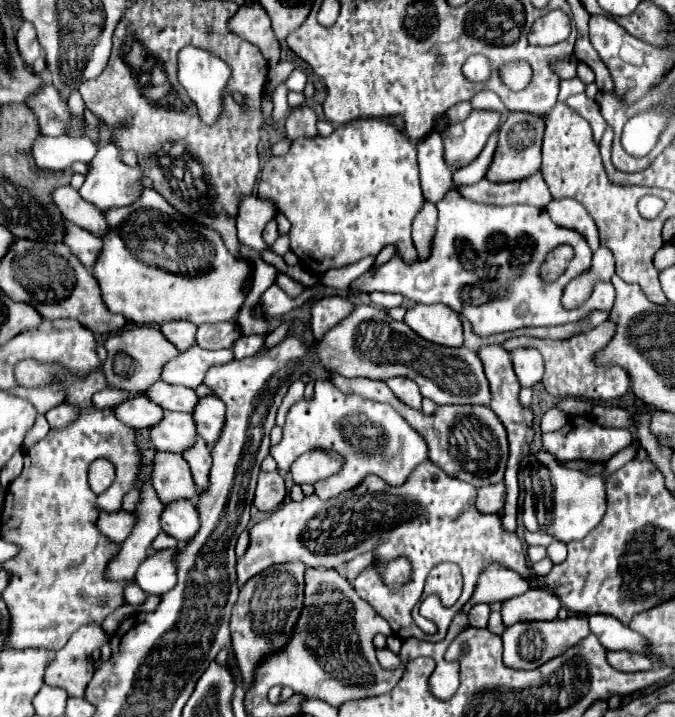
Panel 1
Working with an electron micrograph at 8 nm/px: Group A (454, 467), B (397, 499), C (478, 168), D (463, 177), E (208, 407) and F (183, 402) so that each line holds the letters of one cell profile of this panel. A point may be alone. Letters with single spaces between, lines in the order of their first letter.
A
B
C D
E
F

